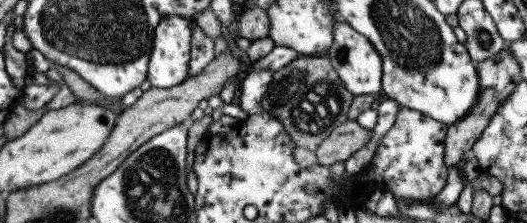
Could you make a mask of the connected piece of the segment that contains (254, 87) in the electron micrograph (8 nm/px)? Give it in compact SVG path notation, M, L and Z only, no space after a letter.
M268 69L253 70L246 75L240 89L239 107L248 115L259 110L262 97L267 93L273 79L273 71Z

